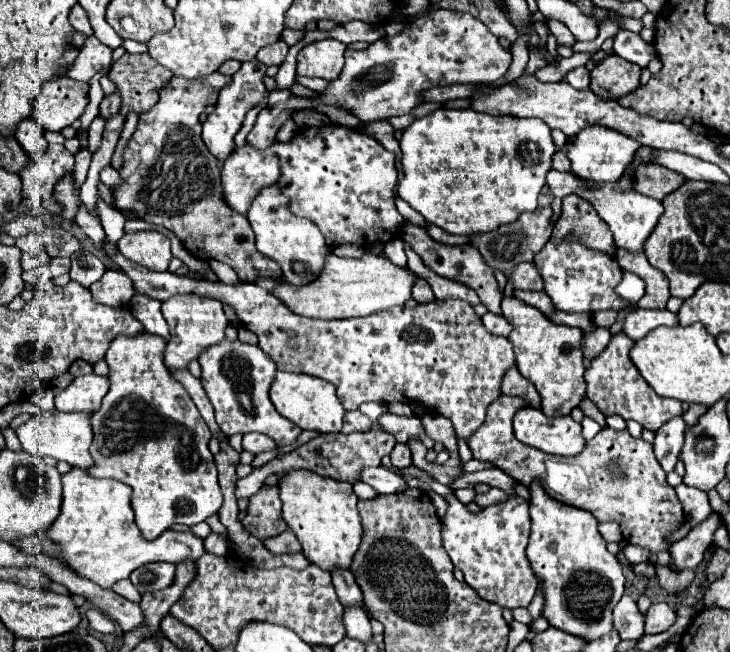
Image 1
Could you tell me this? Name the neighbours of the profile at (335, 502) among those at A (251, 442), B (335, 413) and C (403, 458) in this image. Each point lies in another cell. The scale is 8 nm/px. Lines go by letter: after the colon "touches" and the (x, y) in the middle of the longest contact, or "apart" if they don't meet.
A: apart
B: apart
C: apart

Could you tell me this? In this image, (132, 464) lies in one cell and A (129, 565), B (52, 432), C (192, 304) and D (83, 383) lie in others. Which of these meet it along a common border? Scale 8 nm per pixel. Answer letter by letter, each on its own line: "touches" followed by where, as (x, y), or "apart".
A: touches (130, 505)
B: touches (90, 443)
C: touches (163, 358)
D: touches (104, 396)

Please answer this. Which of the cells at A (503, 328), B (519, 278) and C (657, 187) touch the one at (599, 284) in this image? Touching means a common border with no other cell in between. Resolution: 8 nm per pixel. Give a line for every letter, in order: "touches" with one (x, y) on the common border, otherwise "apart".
A: apart
B: touches (539, 275)
C: apart

